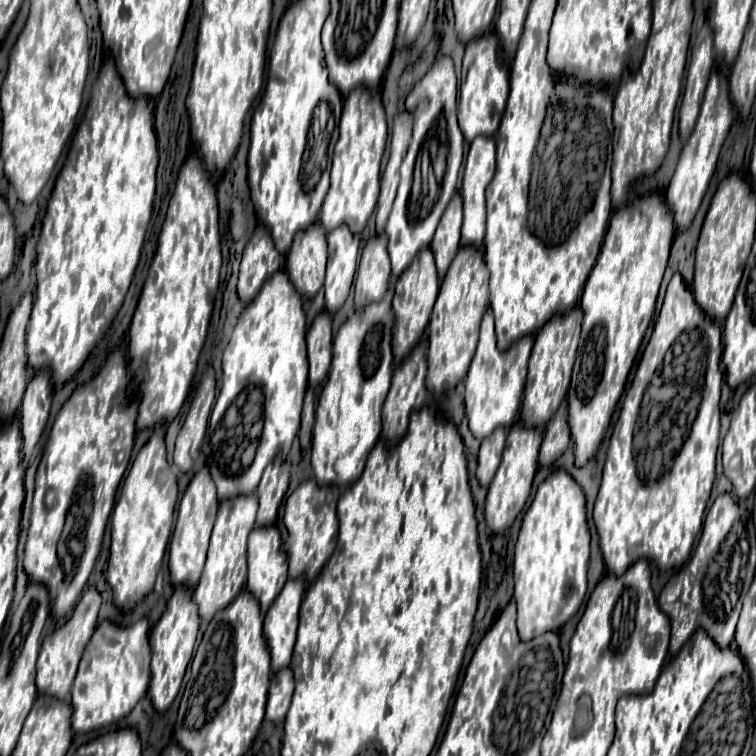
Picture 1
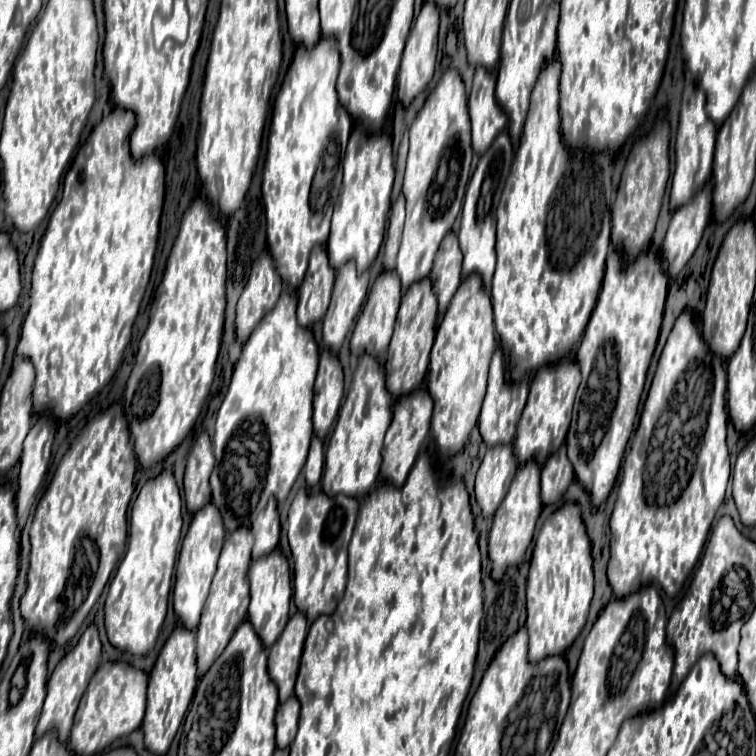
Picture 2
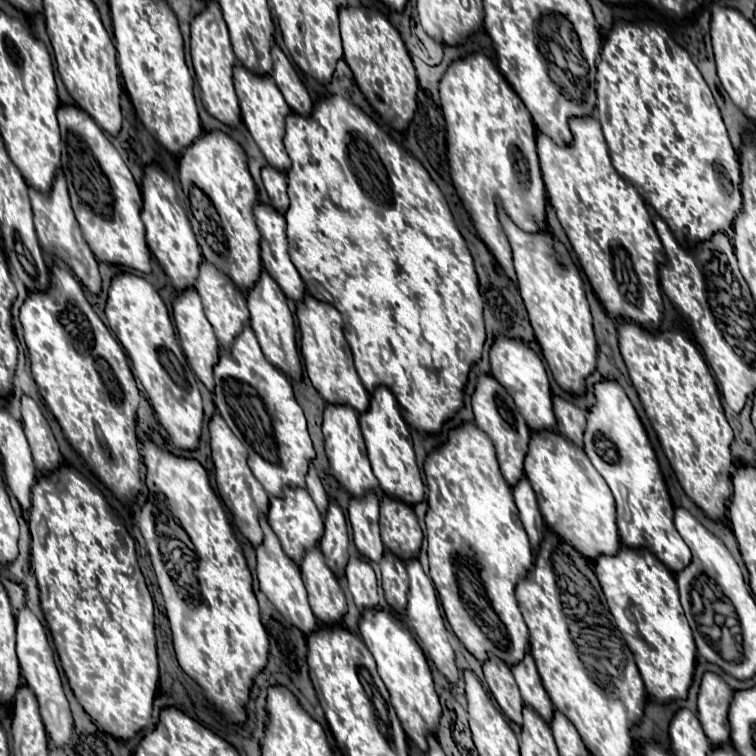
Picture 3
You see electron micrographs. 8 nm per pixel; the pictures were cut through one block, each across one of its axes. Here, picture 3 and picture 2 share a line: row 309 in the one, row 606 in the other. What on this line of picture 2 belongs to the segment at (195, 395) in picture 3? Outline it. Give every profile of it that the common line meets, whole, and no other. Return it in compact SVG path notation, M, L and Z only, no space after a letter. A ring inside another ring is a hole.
M168 468L162 470L156 478L148 480L132 504L126 554L122 556L116 576L110 582L104 608L108 640L120 650L128 650L132 654L148 654L158 638L168 608L168 594L182 534L180 508L180 492L172 470Z

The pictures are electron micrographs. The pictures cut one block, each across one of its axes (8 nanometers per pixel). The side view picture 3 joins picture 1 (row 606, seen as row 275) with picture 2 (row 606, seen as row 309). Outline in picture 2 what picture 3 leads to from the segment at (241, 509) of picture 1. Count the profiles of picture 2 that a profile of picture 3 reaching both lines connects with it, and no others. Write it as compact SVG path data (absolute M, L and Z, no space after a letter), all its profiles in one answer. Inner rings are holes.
M236 528L228 538L224 540L218 570L214 574L208 600L202 610L200 624L196 628L196 654L198 654L198 676L204 676L204 672L212 666L212 662L222 654L226 648L230 636L234 634L236 626L246 618L250 594L248 594L248 568L252 562L250 550L254 544L254 536L250 528Z

